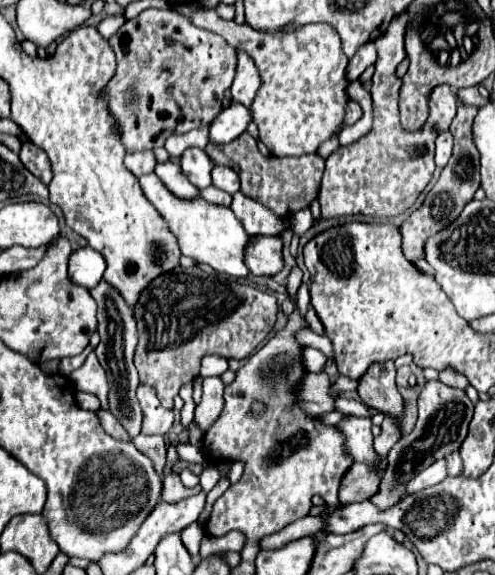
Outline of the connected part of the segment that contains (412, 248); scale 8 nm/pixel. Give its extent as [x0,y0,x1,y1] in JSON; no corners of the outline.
[399,105,479,261]

